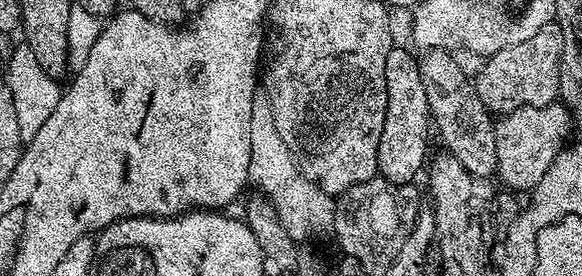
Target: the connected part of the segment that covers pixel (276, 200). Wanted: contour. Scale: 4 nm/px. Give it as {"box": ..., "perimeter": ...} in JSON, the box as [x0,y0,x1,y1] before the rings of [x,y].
{"box":[250,87,336,243],"perimeter":[[[263,87],[257,88],[254,107],[250,107],[250,171],[251,184],[257,185],[259,192],[267,197],[274,207],[276,218],[286,227],[286,235],[297,243],[312,243],[315,237],[332,229],[336,218],[336,203],[333,194],[322,191],[300,169],[295,157],[282,143],[278,135],[278,123],[270,107],[270,95]]]}

